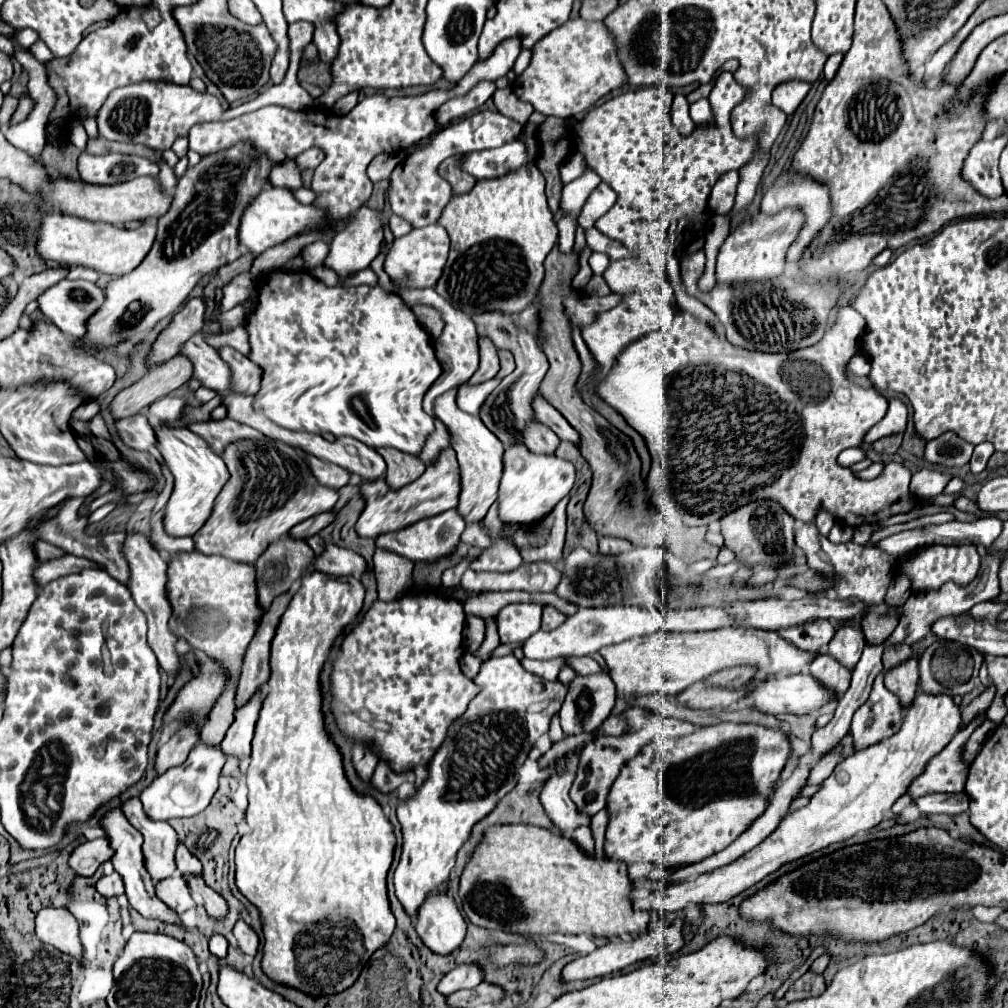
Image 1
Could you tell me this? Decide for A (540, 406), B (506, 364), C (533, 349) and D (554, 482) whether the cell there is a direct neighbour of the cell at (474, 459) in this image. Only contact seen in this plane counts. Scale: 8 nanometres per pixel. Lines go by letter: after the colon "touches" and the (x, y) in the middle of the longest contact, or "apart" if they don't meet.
A: apart
B: apart
C: touches (490, 431)
D: touches (501, 474)

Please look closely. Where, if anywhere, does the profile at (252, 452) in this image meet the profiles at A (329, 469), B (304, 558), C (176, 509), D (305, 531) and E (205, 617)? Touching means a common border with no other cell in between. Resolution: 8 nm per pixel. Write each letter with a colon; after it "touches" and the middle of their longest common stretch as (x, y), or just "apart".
A: touches (315, 476)
B: touches (269, 545)
C: touches (217, 495)
D: touches (307, 518)
E: touches (224, 556)

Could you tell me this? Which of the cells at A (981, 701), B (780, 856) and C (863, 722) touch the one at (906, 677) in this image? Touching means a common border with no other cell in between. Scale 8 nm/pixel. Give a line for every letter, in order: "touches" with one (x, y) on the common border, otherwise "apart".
A: apart
B: touches (913, 699)
C: touches (891, 692)

